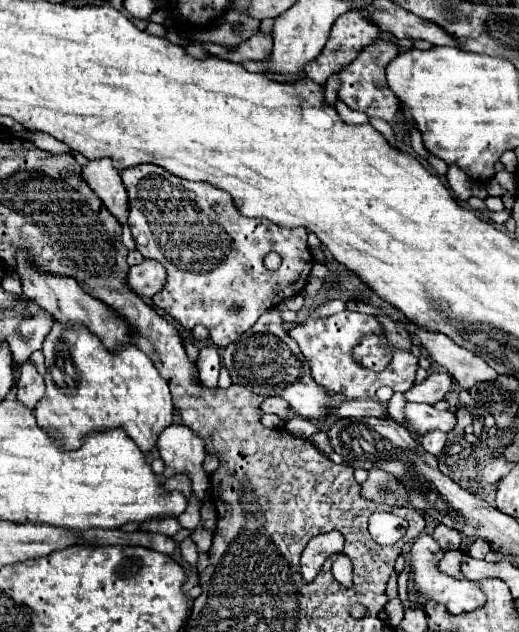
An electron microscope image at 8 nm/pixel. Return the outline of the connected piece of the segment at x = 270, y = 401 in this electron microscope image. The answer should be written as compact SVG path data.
M266 397L264 403L262 403L262 411L264 413L274 413L274 415L278 415L282 419L286 419L290 415L288 403L284 399L280 399L280 397Z

